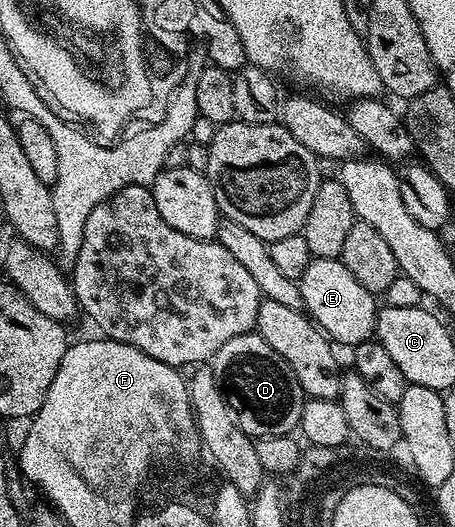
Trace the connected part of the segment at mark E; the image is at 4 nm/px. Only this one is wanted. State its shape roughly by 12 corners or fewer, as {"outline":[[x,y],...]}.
{"outline":[[314,258],[297,284],[332,342],[372,340],[376,294],[342,259]]}

